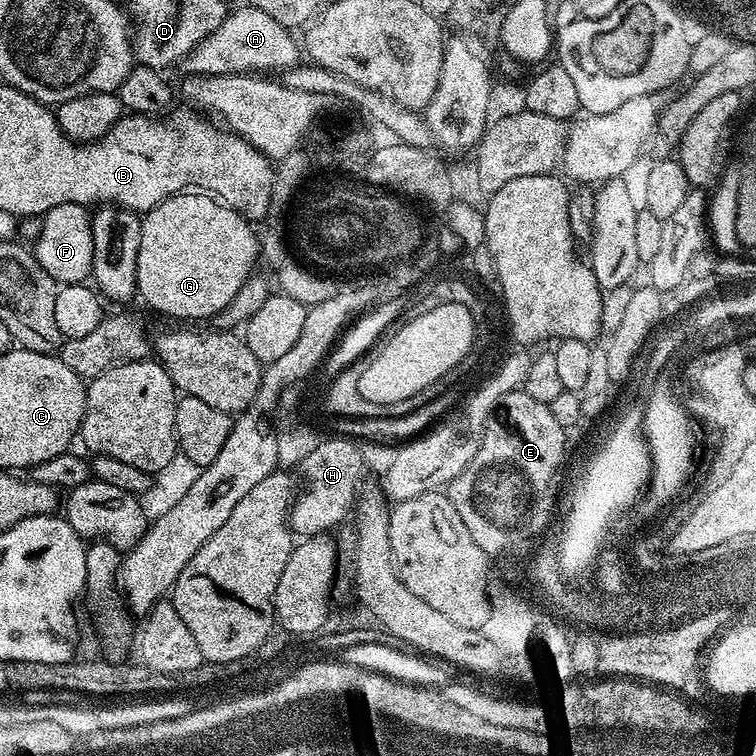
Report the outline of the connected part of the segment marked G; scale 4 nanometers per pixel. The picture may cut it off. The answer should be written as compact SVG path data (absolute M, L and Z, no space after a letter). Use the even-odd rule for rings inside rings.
M177 194L154 205L149 212L143 213L140 221L142 242L136 263L139 299L144 299L154 311L180 320L176 322L207 321L216 316L253 275L256 256L258 260L258 236L247 223L251 224L235 208L229 208L208 194Z

